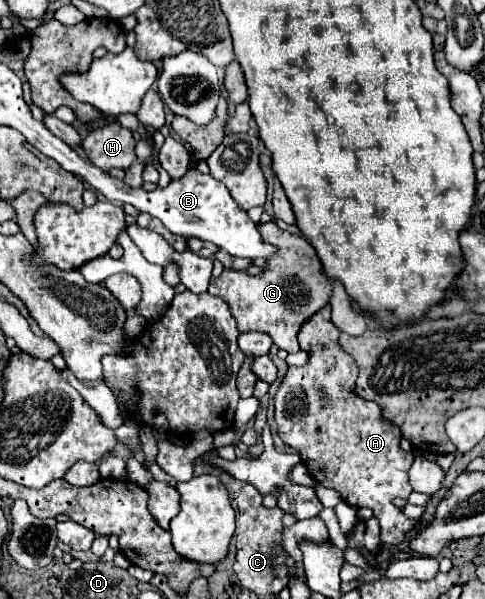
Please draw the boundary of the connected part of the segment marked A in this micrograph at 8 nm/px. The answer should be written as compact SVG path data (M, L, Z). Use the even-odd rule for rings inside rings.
M331 306L321 308L311 320L307 320L299 332L301 350L309 352L307 364L299 368L289 368L283 376L277 394L275 394L275 422L277 434L285 446L299 452L301 462L307 466L309 474L327 488L335 488L341 492L343 500L357 508L371 508L381 524L381 540L383 544L401 544L405 536L415 532L417 522L411 522L399 508L393 506L395 496L407 498L413 490L407 482L407 474L413 462L413 454L401 450L401 432L393 428L381 414L381 408L375 402L363 400L355 394L355 378L359 368L355 360L339 346L339 330L331 322Z

